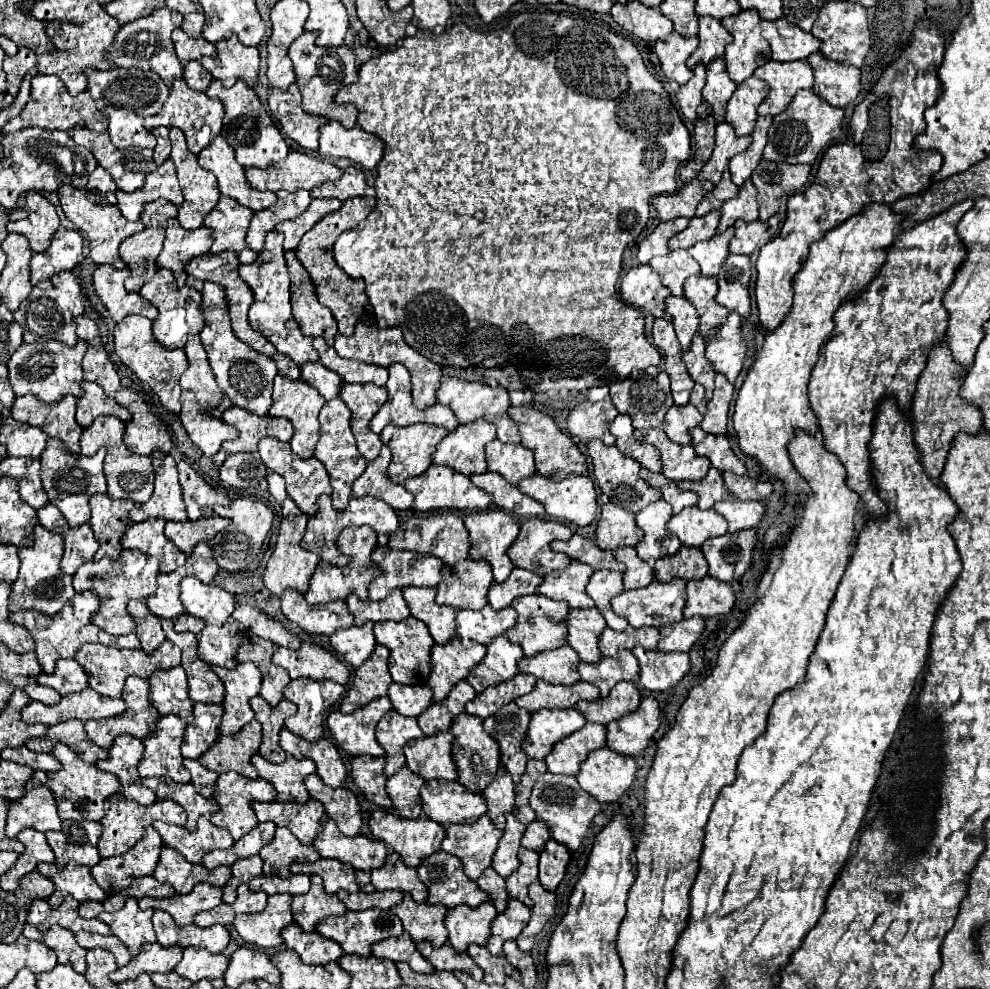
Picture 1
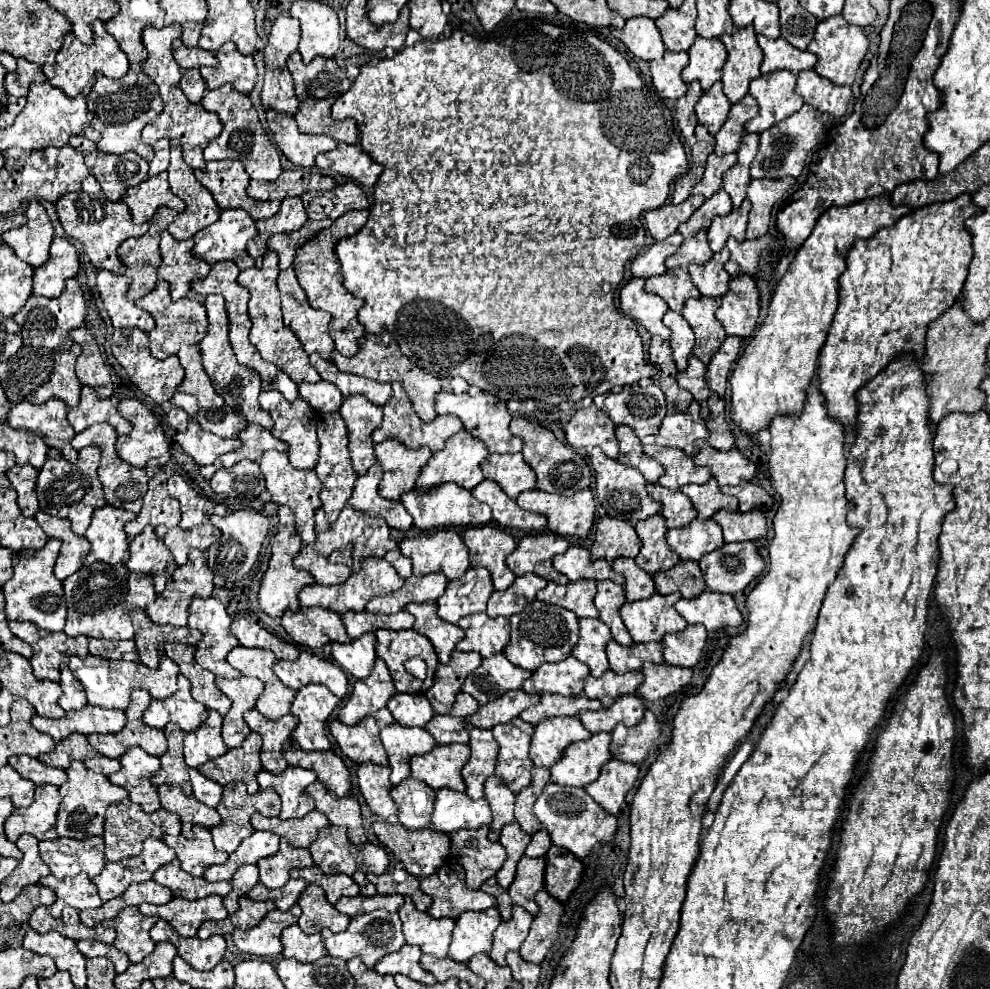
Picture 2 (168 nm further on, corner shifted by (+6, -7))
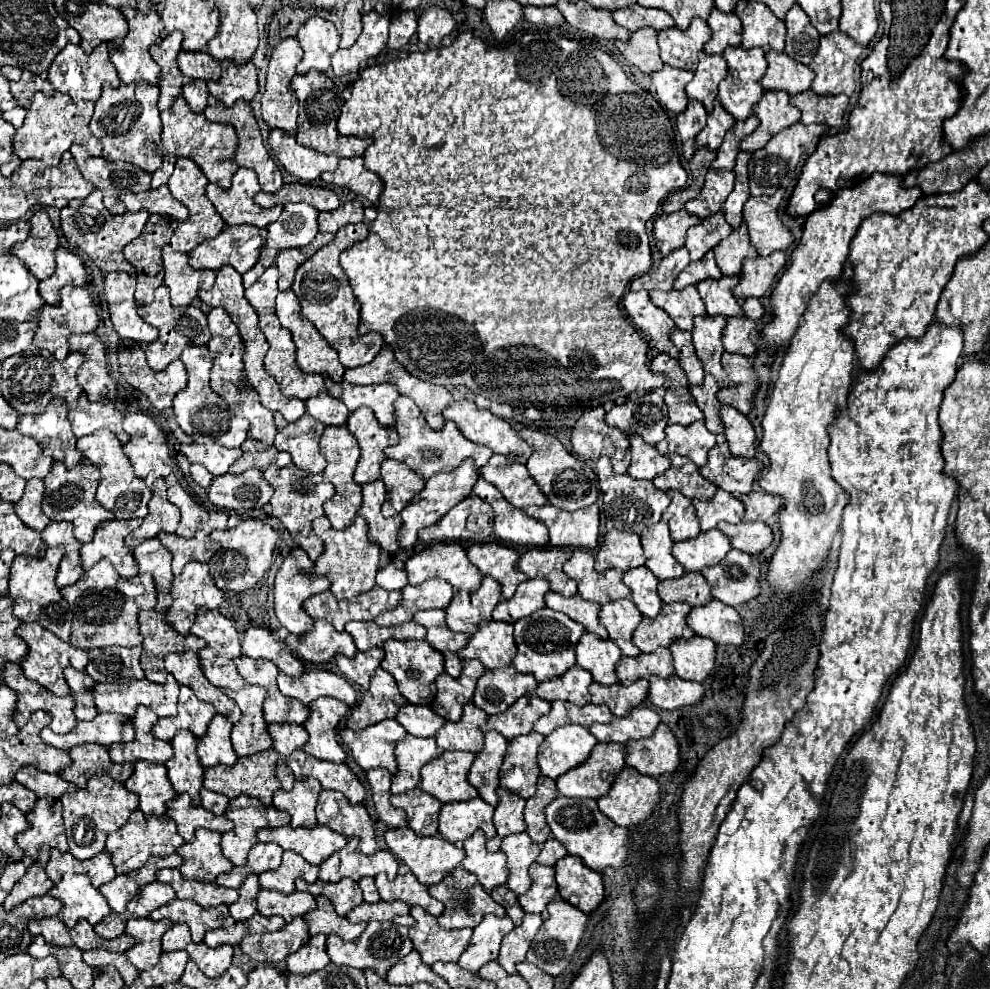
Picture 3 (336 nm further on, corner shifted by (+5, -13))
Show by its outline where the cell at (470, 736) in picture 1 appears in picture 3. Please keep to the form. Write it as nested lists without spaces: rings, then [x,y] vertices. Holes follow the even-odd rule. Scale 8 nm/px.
[[[497,731],[485,733],[485,745],[475,755],[475,761],[467,773],[469,783],[477,789],[479,797],[489,805],[497,805],[497,785],[499,785],[499,767],[503,763],[507,739]]]

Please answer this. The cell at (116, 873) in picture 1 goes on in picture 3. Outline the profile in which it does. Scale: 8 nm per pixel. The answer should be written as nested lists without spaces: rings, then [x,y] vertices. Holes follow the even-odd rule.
[[[177,853],[167,855],[167,857],[151,857],[139,873],[127,873],[127,875],[117,875],[113,881],[105,883],[99,887],[101,895],[107,899],[109,907],[117,913],[125,911],[125,905],[129,899],[133,899],[139,891],[139,887],[151,883],[155,879],[155,873],[165,869],[165,867],[179,867],[181,857]]]

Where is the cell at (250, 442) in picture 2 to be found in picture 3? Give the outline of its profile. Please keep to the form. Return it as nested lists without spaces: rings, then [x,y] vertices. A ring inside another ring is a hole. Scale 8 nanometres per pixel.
[[[247,439],[245,445],[241,447],[241,451],[243,451],[243,455],[233,463],[233,467],[229,467],[229,473],[241,473],[241,471],[251,469],[251,467],[265,471],[269,465],[285,467],[291,463],[289,453],[281,453],[275,447],[267,447],[255,439]]]

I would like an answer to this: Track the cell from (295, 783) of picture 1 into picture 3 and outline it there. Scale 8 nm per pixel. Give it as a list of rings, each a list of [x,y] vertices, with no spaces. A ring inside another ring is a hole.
[[[313,777],[295,779],[293,789],[285,791],[279,789],[273,795],[273,805],[277,809],[285,809],[291,815],[291,827],[313,827],[317,825],[315,819],[315,805],[321,793],[321,785]]]

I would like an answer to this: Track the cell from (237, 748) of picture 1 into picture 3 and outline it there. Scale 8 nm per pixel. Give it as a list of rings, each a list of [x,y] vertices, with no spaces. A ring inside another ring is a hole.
[[[273,749],[249,755],[249,757],[239,757],[237,763],[233,767],[223,767],[223,765],[215,765],[205,769],[205,777],[203,777],[203,787],[215,793],[223,793],[229,799],[239,797],[239,795],[249,795],[249,797],[257,797],[261,799],[261,803],[271,805],[271,797],[273,793],[281,787],[279,781],[275,779],[273,773],[273,765],[277,761],[277,753]]]

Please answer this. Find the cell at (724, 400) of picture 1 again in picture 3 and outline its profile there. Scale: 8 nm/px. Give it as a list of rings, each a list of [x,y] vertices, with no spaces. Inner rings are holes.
[[[723,405],[719,411],[721,423],[725,427],[723,439],[729,443],[733,457],[753,457],[755,453],[755,431],[749,419],[733,407]]]

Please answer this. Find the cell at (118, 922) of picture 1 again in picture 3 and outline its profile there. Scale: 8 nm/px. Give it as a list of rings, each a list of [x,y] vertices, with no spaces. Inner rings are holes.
[[[133,919],[127,921],[125,933],[135,939],[135,945],[125,951],[127,959],[139,969],[151,969],[157,965],[161,955],[161,937],[171,927],[171,921],[151,921],[151,919]]]

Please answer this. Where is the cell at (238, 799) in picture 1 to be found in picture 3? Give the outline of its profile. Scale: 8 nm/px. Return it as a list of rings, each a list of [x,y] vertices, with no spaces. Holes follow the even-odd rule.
[[[241,795],[229,801],[225,817],[235,823],[235,829],[223,833],[221,849],[223,855],[233,865],[245,865],[245,857],[249,849],[257,843],[257,829],[263,827],[281,827],[289,823],[289,813],[263,805],[261,801]]]

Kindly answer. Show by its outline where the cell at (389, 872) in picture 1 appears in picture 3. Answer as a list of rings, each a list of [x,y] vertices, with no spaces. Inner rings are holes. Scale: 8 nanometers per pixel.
[[[399,871],[393,881],[389,881],[385,875],[377,875],[375,885],[383,901],[403,901],[407,905],[421,905],[433,917],[439,917],[443,911],[443,903],[433,899],[427,893],[427,885],[419,883],[411,871]]]

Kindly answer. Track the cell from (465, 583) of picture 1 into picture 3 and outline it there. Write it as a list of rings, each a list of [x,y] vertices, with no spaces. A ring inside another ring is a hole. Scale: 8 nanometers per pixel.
[[[483,577],[479,593],[457,591],[445,609],[447,627],[457,633],[475,633],[477,625],[491,621],[493,607],[501,601],[501,585],[493,577]]]

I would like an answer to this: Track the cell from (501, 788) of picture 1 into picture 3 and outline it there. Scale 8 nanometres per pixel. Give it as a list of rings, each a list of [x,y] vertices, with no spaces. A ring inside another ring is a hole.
[[[497,787],[497,795],[499,795],[499,803],[495,807],[495,817],[493,817],[493,823],[497,827],[497,837],[487,841],[489,851],[499,851],[501,839],[505,835],[525,831],[525,821],[523,821],[525,799],[501,787]]]

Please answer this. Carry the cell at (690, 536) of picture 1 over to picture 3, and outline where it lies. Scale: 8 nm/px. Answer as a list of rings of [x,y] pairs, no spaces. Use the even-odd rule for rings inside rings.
[[[711,529],[699,533],[695,539],[673,543],[673,557],[685,567],[685,571],[701,571],[707,565],[717,565],[729,549],[729,539],[719,529]]]

